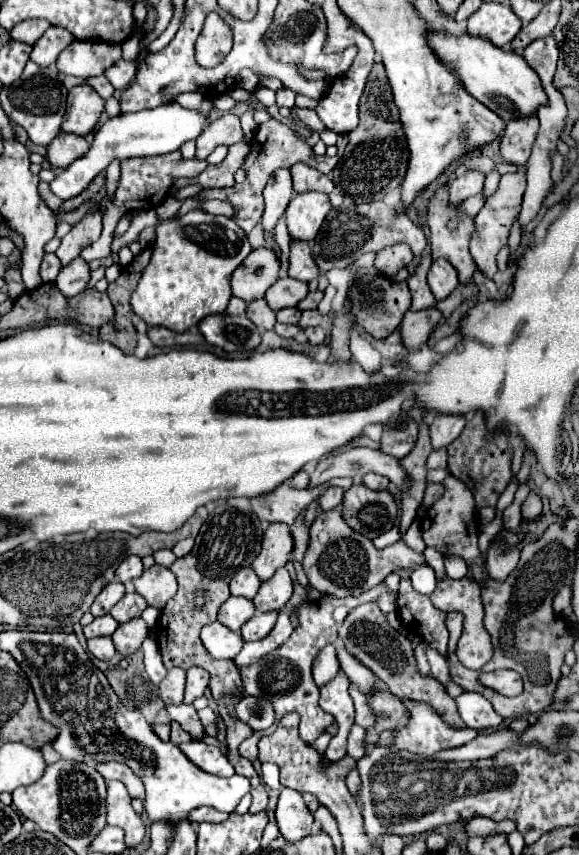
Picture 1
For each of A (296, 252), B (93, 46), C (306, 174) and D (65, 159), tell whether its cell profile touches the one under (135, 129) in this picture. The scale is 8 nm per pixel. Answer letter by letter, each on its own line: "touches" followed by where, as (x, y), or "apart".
A: apart
B: apart
C: apart
D: touches (75, 159)

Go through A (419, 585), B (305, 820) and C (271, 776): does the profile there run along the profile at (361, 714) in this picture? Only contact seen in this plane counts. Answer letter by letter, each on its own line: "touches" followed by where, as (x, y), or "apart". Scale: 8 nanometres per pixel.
A: apart
B: apart
C: apart

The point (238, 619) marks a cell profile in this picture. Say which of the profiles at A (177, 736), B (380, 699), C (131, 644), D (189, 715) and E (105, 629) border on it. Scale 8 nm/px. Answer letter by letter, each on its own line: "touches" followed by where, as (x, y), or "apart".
A: apart
B: apart
C: apart
D: apart
E: apart

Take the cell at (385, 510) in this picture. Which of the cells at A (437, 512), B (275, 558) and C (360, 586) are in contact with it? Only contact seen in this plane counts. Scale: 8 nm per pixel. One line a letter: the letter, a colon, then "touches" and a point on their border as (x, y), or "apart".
A: apart
B: apart
C: touches (351, 528)

